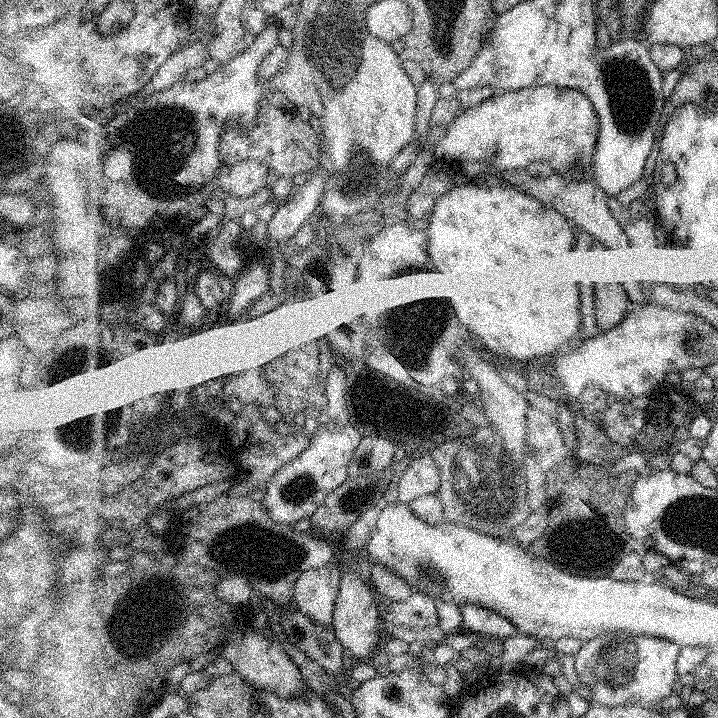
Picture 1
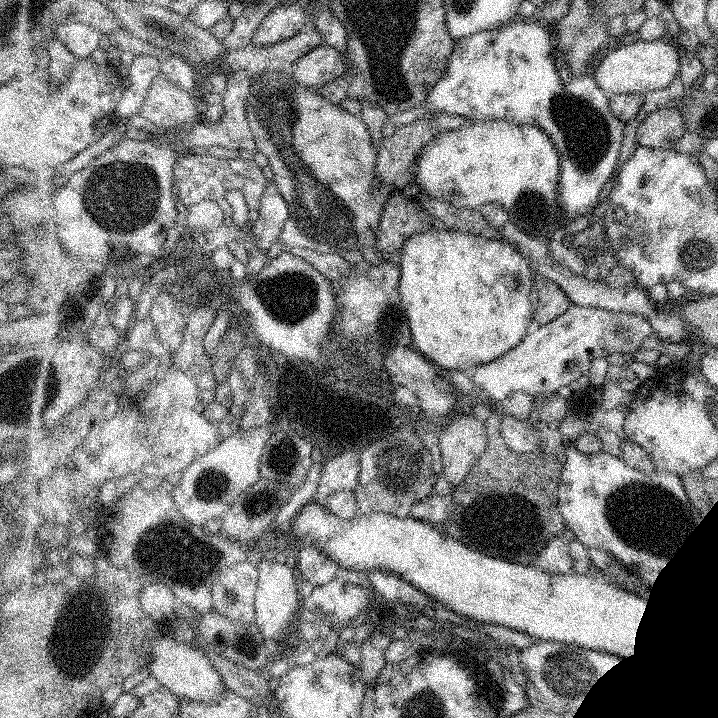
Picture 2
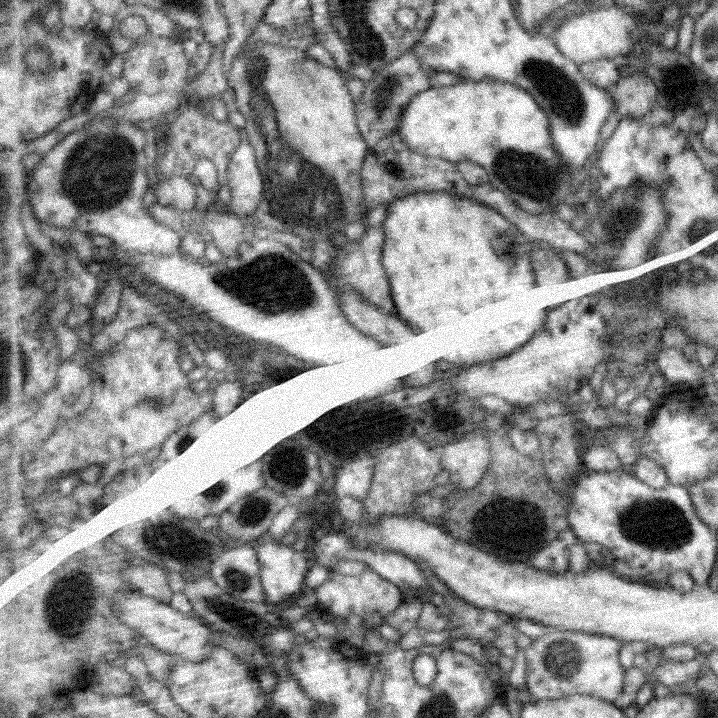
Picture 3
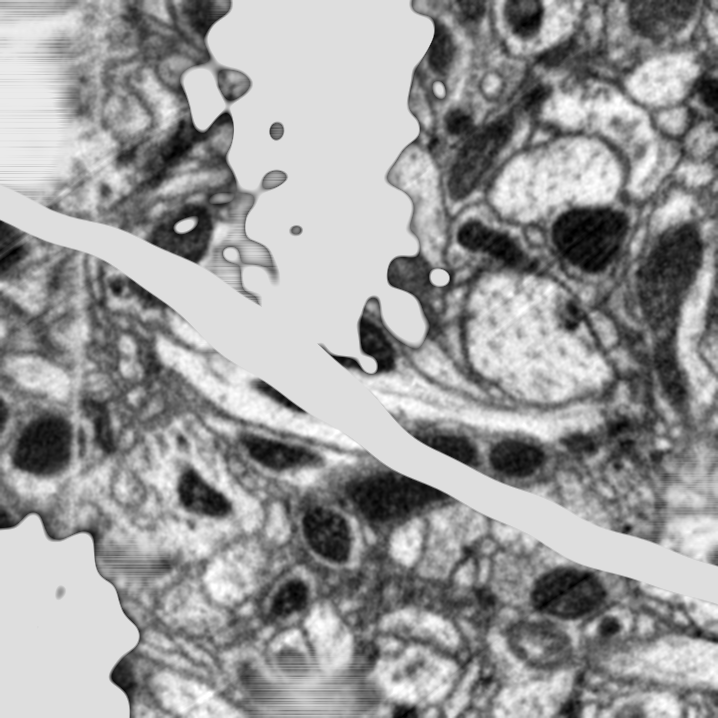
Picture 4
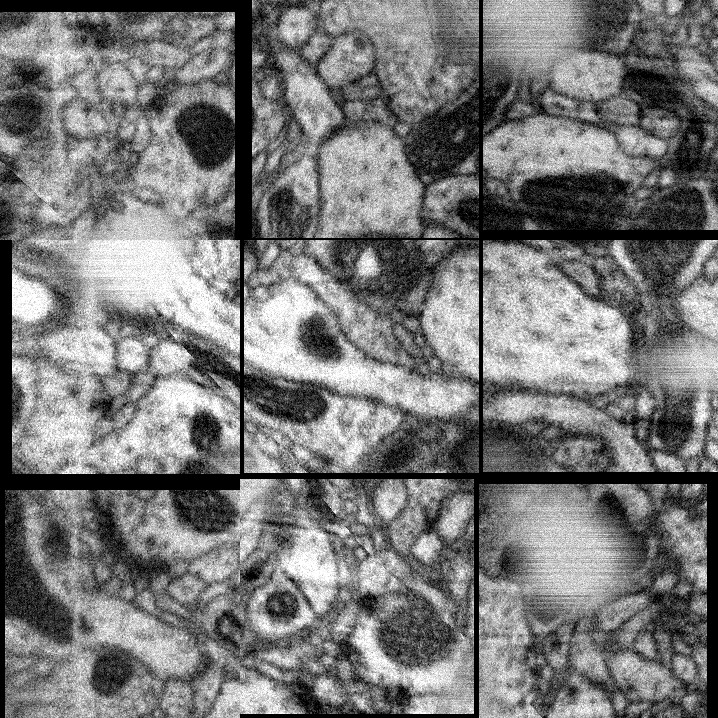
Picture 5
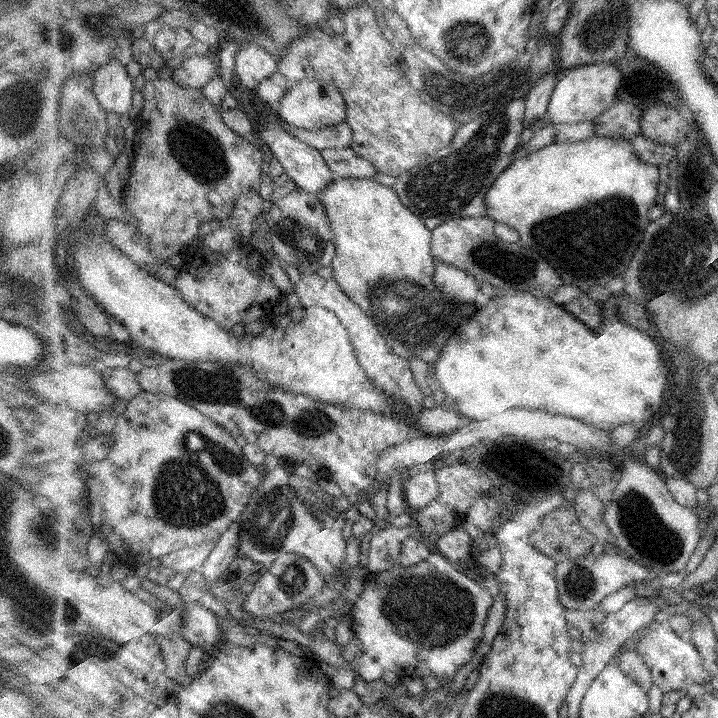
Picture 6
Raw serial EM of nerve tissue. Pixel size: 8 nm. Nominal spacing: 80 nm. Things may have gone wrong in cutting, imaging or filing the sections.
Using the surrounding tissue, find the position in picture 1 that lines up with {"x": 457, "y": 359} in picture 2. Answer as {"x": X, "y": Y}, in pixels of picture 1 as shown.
{"x": 514, "y": 348}

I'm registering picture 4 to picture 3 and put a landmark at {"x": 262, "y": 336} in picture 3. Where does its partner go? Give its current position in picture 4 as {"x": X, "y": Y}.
{"x": 302, "y": 435}

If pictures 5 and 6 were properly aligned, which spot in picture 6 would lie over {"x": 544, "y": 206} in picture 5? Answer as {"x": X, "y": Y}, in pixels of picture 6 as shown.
{"x": 556, "y": 246}

